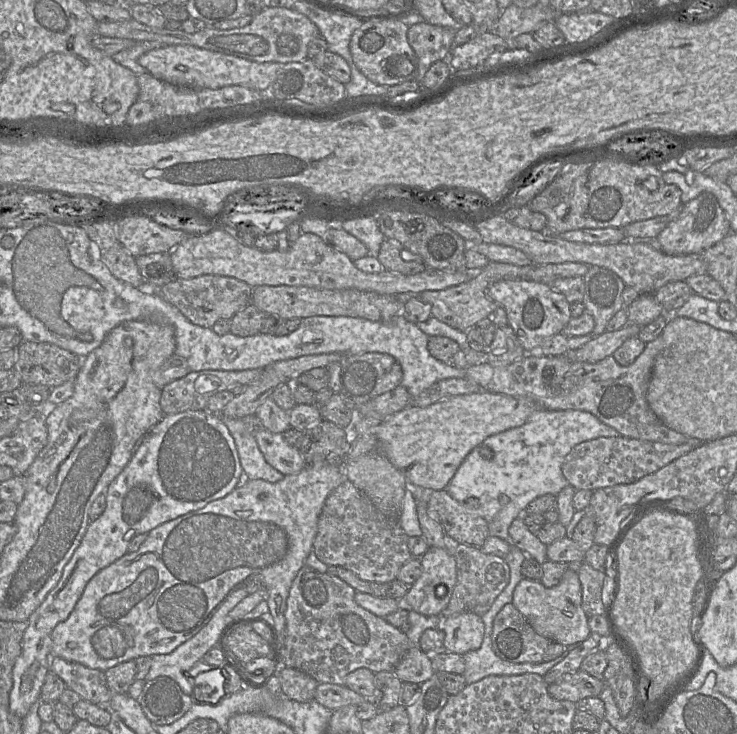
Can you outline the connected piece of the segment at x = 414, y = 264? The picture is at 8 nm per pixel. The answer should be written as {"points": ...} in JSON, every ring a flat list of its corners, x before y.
{"points":[[384,238,377,258,384,270,404,275,413,275,427,267,423,259,400,245,396,240]]}

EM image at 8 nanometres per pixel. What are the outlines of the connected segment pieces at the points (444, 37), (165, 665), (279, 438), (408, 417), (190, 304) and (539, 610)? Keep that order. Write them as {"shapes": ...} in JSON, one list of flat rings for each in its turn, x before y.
{"shapes":[[[422,22,409,26,407,39,409,45,414,50,417,56,417,75,415,80,421,82,430,68,430,66,438,61,443,60,449,51,453,48,453,40,456,30,438,25,432,25,427,22]],[[243,585,234,588,214,611,207,624,193,637,182,643,169,654,156,654,151,656,152,664,144,680,150,681,160,676,169,677,179,685,184,694,193,696,193,686,187,674,202,661,207,651,213,647,219,646,222,634,226,629,226,624,230,621,229,613,248,595]],[[260,427,254,437,265,460,283,475,293,475,306,467,299,449,292,447,283,434,271,433]],[[481,390,444,398,427,407,414,404,382,420,376,428,381,451,401,470,408,483,424,490,445,490,468,454,488,437,523,425,540,408,530,399]],[[207,274,191,279,177,278,154,290,157,290,163,300,175,306,193,324,212,328,217,321,230,320,248,306,251,303,253,288,234,277]],[[568,569,561,582,551,588,524,577,515,588,513,604,538,634,564,646,582,643,591,635,589,617,582,607,582,584,573,569]]]}

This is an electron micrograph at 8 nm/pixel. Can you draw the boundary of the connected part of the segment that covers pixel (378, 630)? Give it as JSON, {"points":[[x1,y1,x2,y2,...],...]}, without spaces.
{"points":[[306,564,294,578,285,612,286,636,282,667,298,669,319,683,344,685,348,674,367,668,374,673,394,671,412,646,405,631,358,605,349,584]]}

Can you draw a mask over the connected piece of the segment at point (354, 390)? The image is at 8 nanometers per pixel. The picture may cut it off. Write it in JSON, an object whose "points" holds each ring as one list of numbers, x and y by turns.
{"points":[[387,353,348,355,340,363,340,393,356,405,394,389,402,382,403,371,399,362]]}

